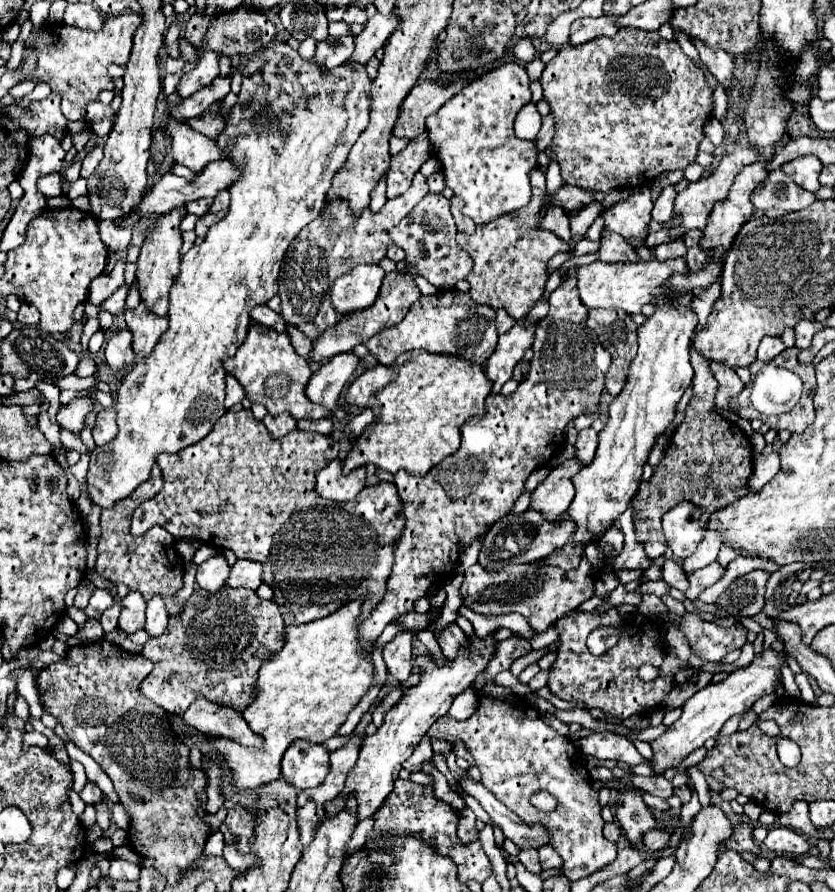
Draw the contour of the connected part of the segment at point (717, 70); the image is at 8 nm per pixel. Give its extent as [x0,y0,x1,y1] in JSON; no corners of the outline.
[690,37,734,93]

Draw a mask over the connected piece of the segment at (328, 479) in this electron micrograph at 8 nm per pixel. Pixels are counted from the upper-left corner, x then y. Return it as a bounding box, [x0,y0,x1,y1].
[316,459,366,501]

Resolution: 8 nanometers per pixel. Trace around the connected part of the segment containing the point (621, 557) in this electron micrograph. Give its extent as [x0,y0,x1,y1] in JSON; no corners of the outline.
[611,507,651,570]

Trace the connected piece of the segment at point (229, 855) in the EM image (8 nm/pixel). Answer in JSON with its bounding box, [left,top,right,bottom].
[224,847,254,871]

